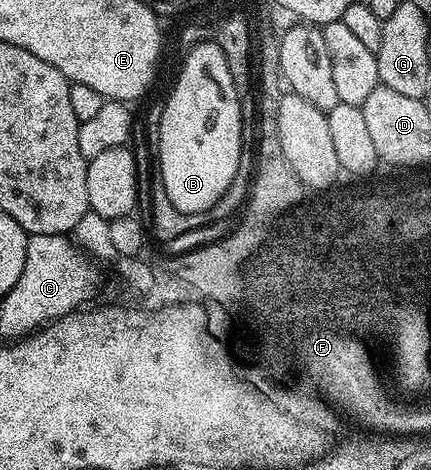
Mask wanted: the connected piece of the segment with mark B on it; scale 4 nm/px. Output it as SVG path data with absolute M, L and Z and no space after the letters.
M216 41L199 42L187 54L181 75L161 110L161 123L157 126L157 158L161 161L159 175L169 199L179 212L193 214L212 211L212 206L220 203L236 174L241 153L241 130L235 126L235 113L241 109L241 101L223 48Z

